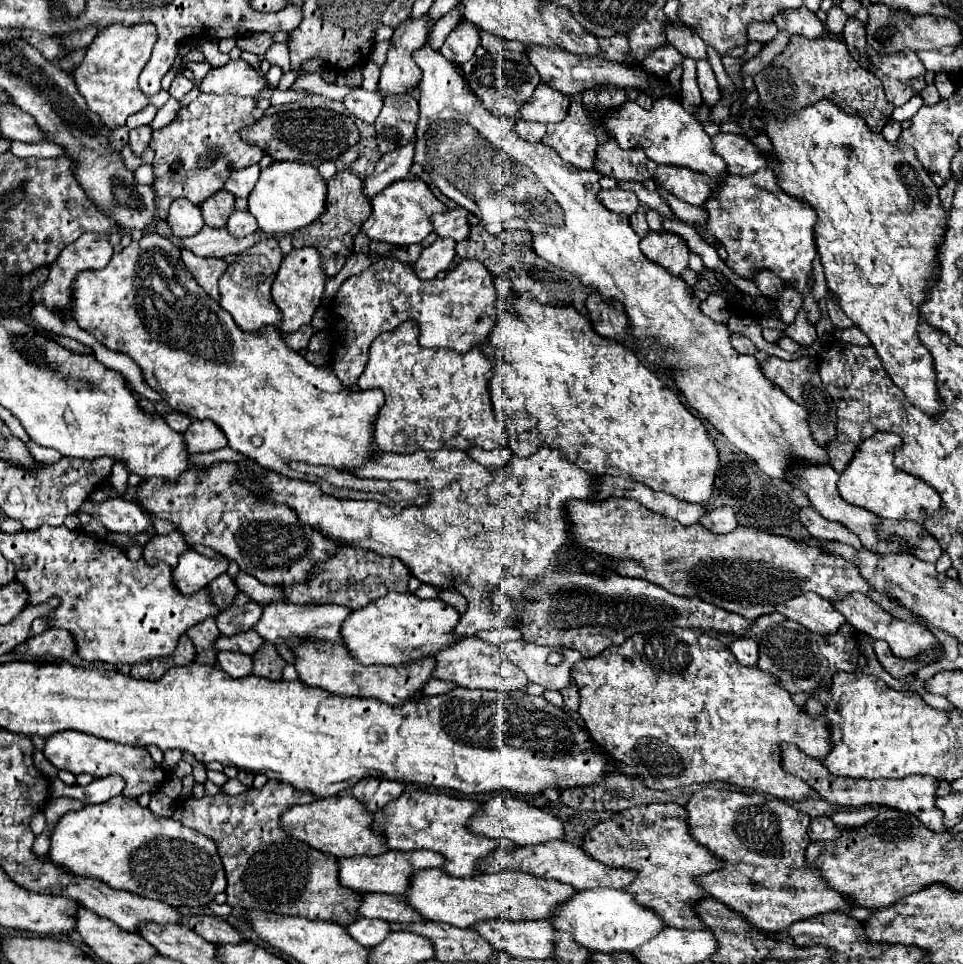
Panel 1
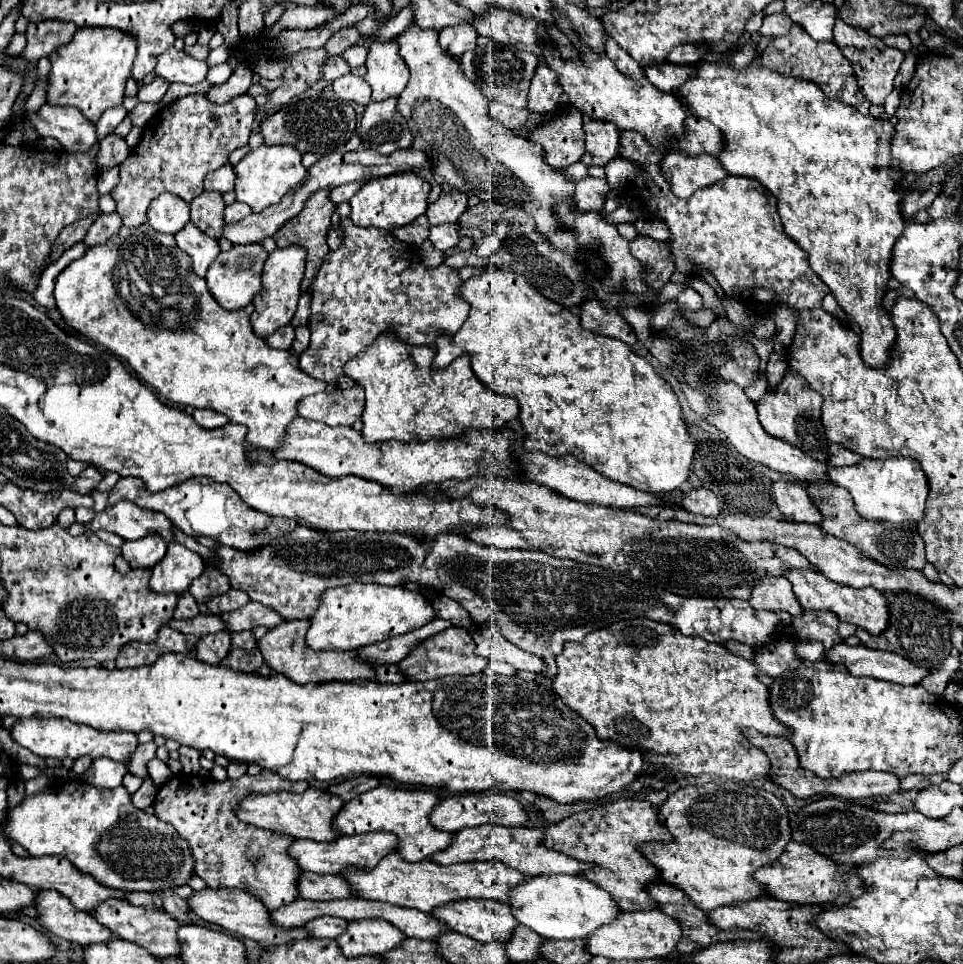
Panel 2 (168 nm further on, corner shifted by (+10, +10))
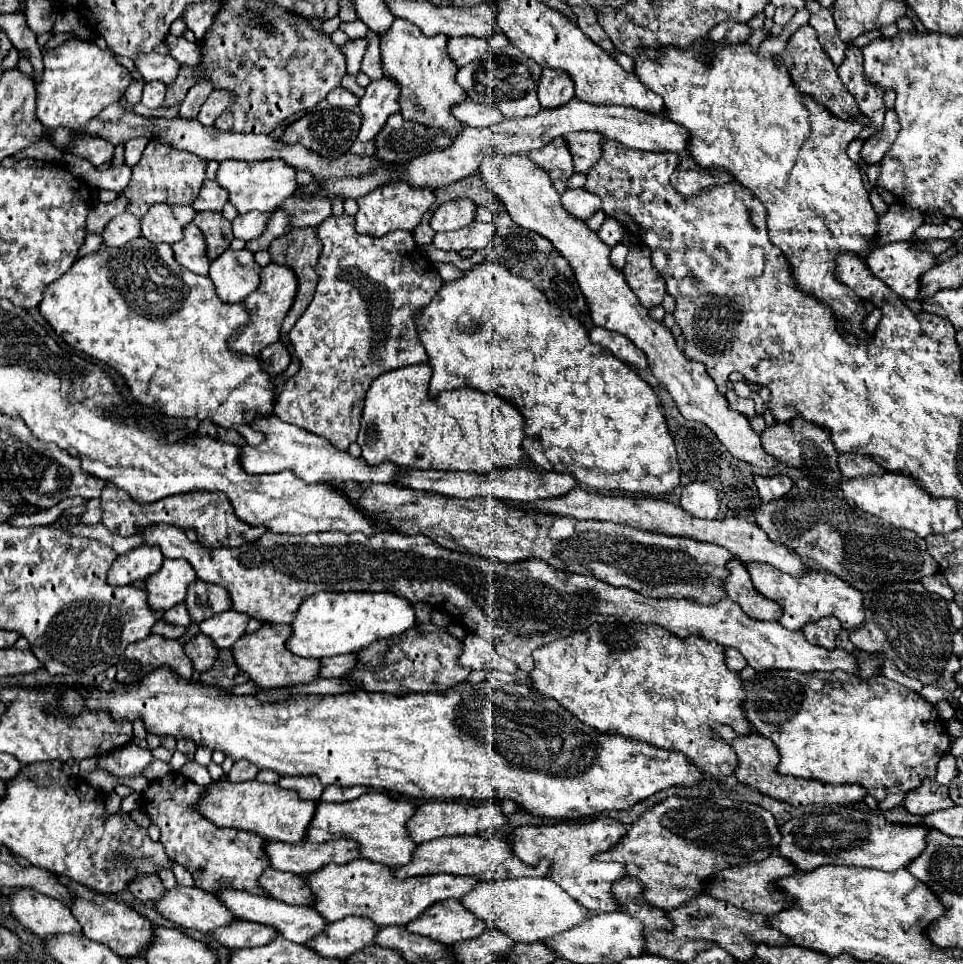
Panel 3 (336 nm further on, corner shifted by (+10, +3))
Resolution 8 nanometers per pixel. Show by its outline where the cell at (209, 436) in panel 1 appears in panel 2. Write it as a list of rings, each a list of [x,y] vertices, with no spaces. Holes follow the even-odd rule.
[[[194,410],[192,418],[202,428],[220,428],[220,426],[228,424],[226,418],[222,418],[222,414],[216,414],[214,410]]]

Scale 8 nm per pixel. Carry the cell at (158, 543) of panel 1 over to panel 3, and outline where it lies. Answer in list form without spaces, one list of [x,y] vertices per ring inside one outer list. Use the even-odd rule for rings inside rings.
[[[136,547],[126,555],[118,555],[108,573],[110,585],[130,585],[136,579],[146,579],[162,565],[162,553],[158,547]]]

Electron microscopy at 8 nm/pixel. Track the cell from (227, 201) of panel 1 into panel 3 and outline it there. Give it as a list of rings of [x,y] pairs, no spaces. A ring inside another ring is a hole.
[[[198,213],[194,217],[194,225],[204,233],[206,239],[206,257],[212,261],[222,251],[230,247],[232,237],[232,225],[228,219],[224,219],[222,213]]]

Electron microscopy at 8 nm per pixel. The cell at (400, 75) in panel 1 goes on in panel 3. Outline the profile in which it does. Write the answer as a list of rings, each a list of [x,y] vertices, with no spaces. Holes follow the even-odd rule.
[[[372,81],[366,87],[366,95],[360,99],[362,111],[362,127],[360,127],[360,141],[374,141],[380,129],[386,125],[386,119],[400,111],[398,105],[398,85],[394,81]]]

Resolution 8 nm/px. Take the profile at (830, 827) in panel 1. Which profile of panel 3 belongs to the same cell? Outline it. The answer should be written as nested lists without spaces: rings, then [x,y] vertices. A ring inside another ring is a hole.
[[[852,805],[824,807],[814,813],[796,815],[780,827],[780,855],[798,871],[812,871],[820,865],[854,865],[882,871],[898,871],[906,867],[926,847],[926,827],[888,823],[876,811],[856,809]]]

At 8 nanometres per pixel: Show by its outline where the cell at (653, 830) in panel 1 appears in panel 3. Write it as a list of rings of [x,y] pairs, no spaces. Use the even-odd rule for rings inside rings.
[[[598,817],[588,823],[556,823],[556,825],[524,825],[510,831],[506,837],[512,853],[526,865],[536,865],[540,859],[550,861],[548,879],[562,885],[562,889],[580,905],[596,913],[614,913],[618,905],[610,901],[610,883],[618,877],[624,877],[624,865],[618,863],[598,863],[594,861],[596,853],[604,853],[626,833],[626,827],[610,817]]]

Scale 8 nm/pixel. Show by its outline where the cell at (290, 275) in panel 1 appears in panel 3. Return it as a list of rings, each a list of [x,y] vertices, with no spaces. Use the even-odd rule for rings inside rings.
[[[270,263],[260,271],[260,287],[242,301],[248,309],[250,321],[242,331],[236,334],[234,339],[230,337],[228,340],[228,347],[232,352],[258,357],[258,353],[266,345],[272,345],[272,343],[278,341],[282,321],[284,321],[284,317],[286,317],[286,313],[288,313],[288,309],[294,301],[294,293],[296,293],[296,287],[298,287],[296,283],[298,281],[294,281],[294,273],[290,273],[290,269],[286,269],[286,265]]]

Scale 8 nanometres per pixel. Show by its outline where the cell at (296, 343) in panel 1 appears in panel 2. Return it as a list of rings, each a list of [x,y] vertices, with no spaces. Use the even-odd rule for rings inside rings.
[[[286,324],[286,326],[278,328],[274,334],[270,334],[270,336],[266,338],[266,342],[268,342],[272,348],[282,348],[282,350],[290,350],[292,340],[294,340],[294,326],[292,326],[292,324]]]

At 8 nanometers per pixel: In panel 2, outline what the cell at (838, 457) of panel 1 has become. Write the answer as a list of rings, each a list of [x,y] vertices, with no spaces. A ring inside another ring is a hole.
[[[830,444],[828,446],[828,462],[830,462],[830,466],[850,466],[850,464],[860,462],[860,460],[862,460],[860,454],[848,450],[842,444]]]

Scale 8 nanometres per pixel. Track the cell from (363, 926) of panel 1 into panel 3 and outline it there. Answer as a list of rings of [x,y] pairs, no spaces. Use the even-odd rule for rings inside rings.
[[[222,887],[214,895],[226,905],[226,909],[236,919],[252,921],[252,923],[260,923],[260,925],[270,925],[278,931],[278,935],[282,935],[284,939],[288,939],[292,943],[306,943],[310,937],[318,935],[326,925],[326,921],[320,917],[320,913],[316,913],[312,907],[286,905],[282,901],[274,901],[270,897],[264,897],[264,895],[252,895],[248,891],[240,891],[240,889],[232,889],[232,887]]]

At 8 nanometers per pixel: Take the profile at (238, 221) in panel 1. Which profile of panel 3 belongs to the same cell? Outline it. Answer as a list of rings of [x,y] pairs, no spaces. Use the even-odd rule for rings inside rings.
[[[250,211],[246,215],[238,215],[232,221],[234,237],[236,239],[244,239],[244,241],[258,239],[264,233],[264,229],[266,229],[268,219],[270,219],[270,213],[258,213],[258,211]]]

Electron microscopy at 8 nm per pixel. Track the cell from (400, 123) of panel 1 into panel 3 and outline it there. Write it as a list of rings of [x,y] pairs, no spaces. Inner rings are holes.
[[[396,113],[388,119],[374,143],[378,147],[378,157],[400,163],[410,161],[412,157],[426,155],[430,151],[446,149],[454,143],[454,137],[436,127],[434,131],[430,131],[428,127],[414,121],[406,121],[400,113]]]

